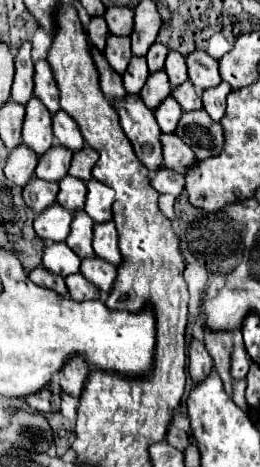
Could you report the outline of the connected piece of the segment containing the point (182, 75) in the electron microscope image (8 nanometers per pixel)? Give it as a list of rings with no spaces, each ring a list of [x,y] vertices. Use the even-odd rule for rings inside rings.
[[[170,50],[170,52],[168,52],[164,70],[166,70],[166,74],[168,74],[172,86],[178,86],[178,84],[182,84],[182,82],[188,78],[184,56],[182,56],[180,52],[176,52],[176,50]]]

